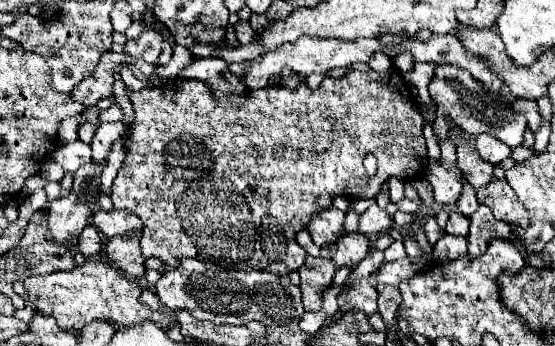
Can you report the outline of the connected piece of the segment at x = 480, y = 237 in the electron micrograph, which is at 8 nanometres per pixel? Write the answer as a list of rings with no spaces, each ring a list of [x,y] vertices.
[[[480,206],[476,210],[476,214],[470,218],[470,232],[468,232],[468,258],[474,260],[474,258],[480,258],[488,244],[494,240],[494,238],[502,238],[502,240],[510,240],[510,242],[516,242],[520,246],[520,254],[522,258],[526,260],[528,258],[528,252],[526,248],[518,242],[518,236],[510,230],[510,226],[506,222],[500,222],[494,218],[492,210],[488,206]]]

